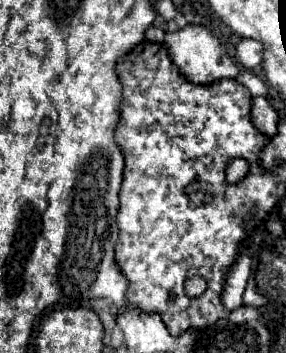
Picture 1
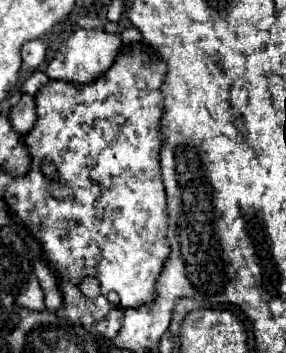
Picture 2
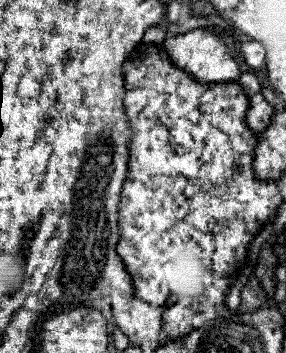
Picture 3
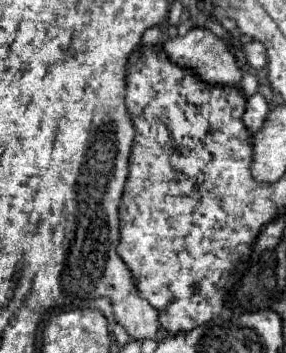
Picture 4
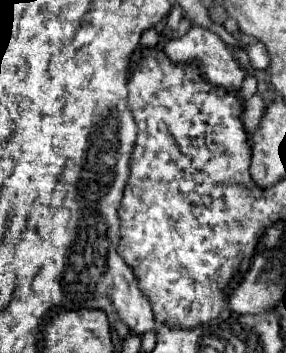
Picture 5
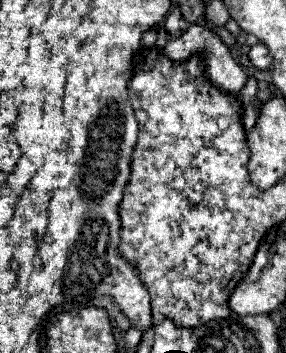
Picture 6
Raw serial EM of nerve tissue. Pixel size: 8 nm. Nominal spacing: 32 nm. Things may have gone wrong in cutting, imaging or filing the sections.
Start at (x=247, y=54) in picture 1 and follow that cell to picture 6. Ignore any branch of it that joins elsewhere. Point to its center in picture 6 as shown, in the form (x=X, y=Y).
(x=259, y=54)

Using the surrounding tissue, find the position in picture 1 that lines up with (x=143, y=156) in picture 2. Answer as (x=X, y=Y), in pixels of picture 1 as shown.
(x=142, y=156)

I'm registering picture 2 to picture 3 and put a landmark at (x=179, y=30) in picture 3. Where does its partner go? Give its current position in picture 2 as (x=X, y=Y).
(x=106, y=30)

